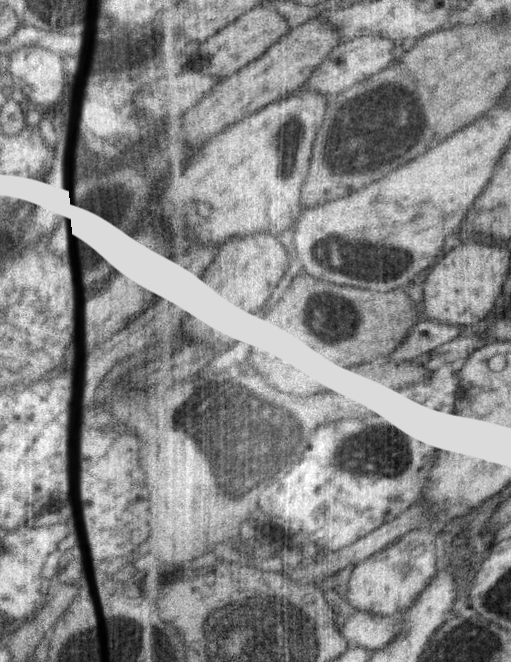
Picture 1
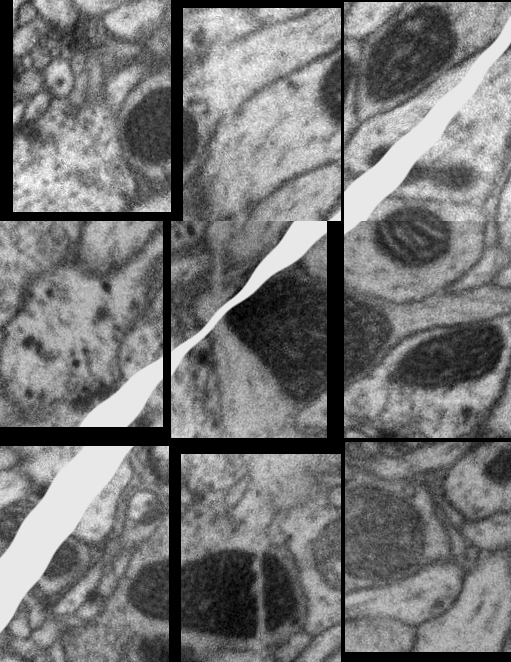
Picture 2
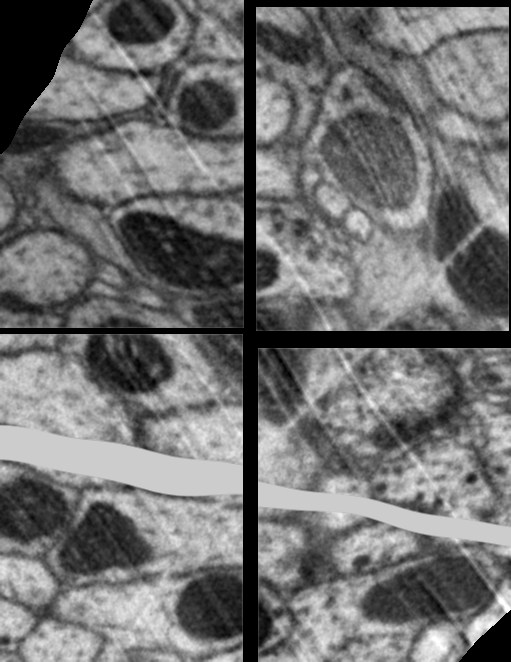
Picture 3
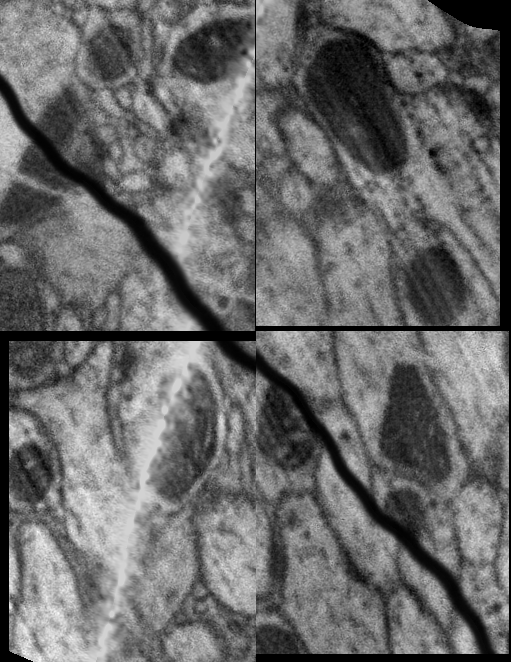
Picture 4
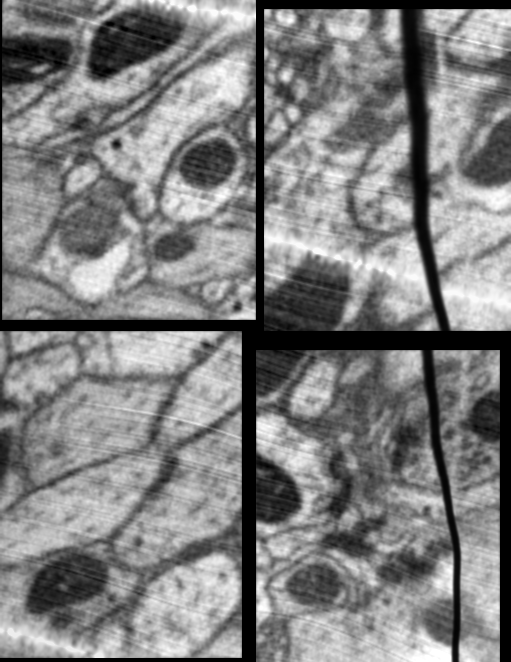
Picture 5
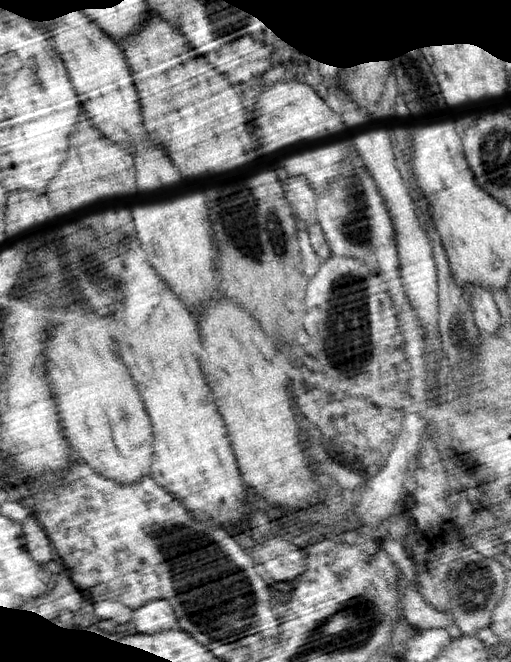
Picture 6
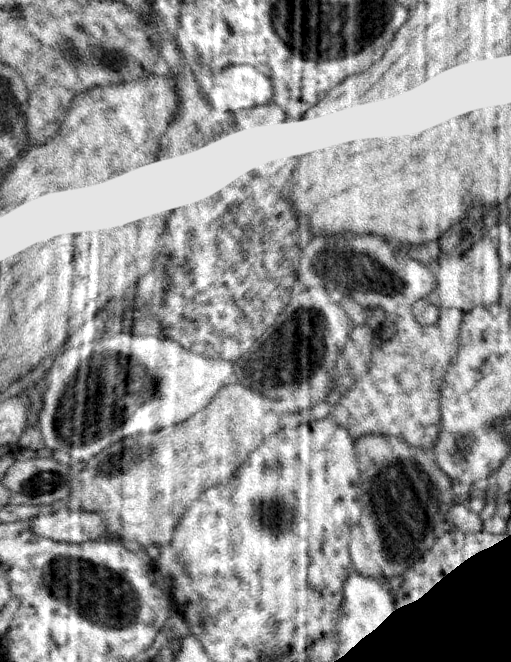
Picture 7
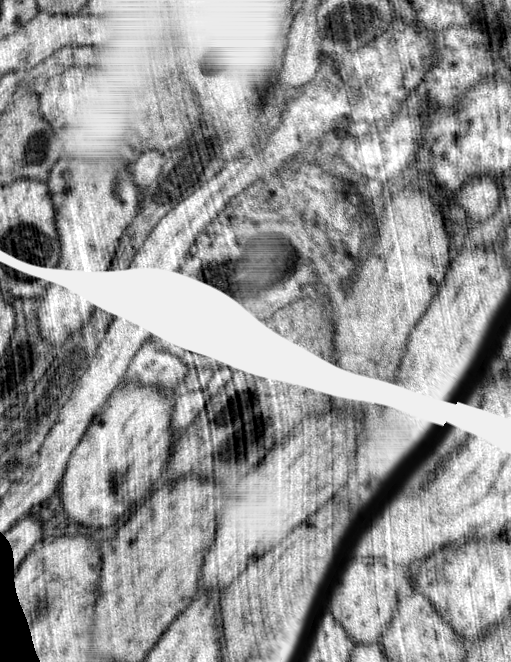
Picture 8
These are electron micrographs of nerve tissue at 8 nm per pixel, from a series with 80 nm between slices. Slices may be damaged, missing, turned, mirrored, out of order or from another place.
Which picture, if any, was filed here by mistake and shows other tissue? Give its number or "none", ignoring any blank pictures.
7

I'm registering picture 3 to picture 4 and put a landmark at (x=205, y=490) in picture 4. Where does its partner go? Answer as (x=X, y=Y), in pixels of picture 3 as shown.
(x=124, y=254)

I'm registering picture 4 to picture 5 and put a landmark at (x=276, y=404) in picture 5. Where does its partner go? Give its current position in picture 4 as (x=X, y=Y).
(x=293, y=83)

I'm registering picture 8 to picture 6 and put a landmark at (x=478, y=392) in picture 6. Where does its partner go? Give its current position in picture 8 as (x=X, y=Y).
(x=209, y=141)

